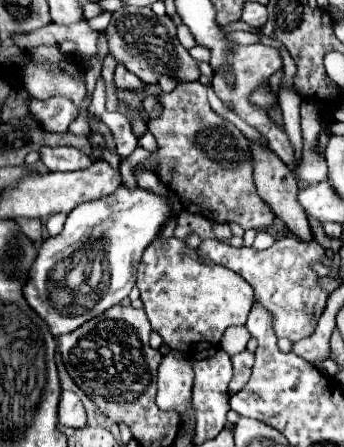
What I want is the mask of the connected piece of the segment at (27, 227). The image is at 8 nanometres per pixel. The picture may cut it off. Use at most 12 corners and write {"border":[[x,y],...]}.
{"border":[[16,219],[21,231],[41,244],[42,224],[39,219]]}

